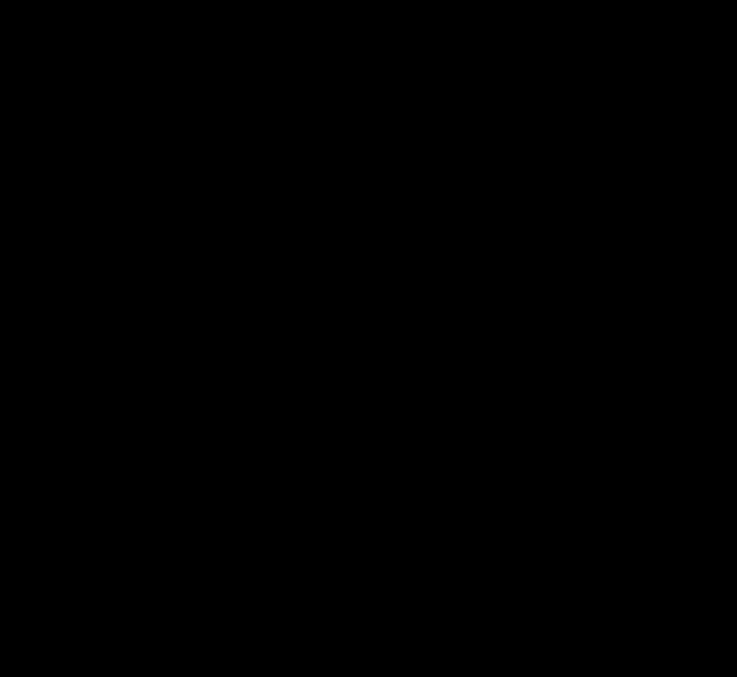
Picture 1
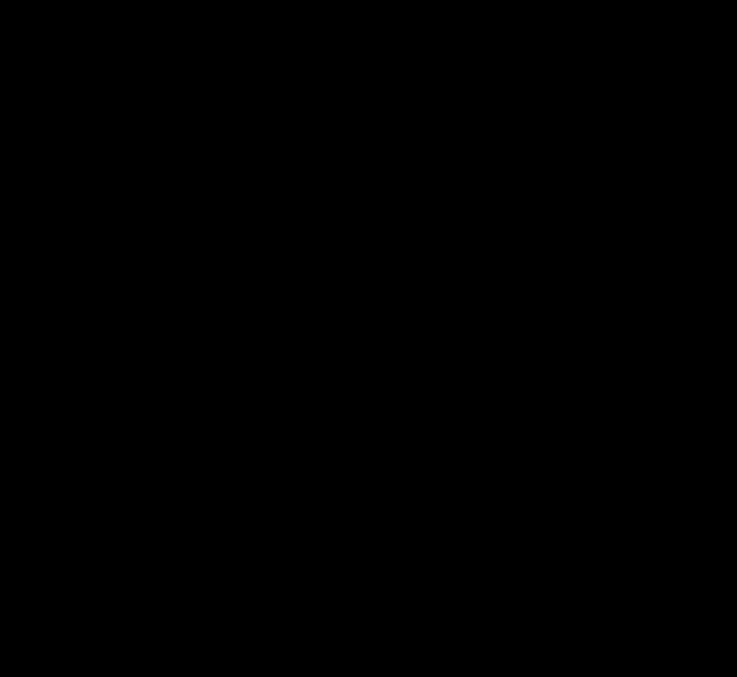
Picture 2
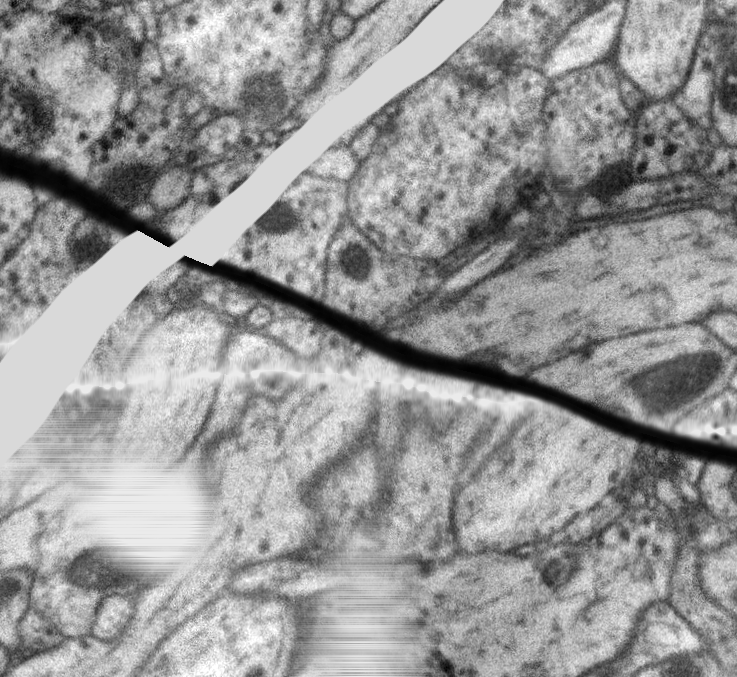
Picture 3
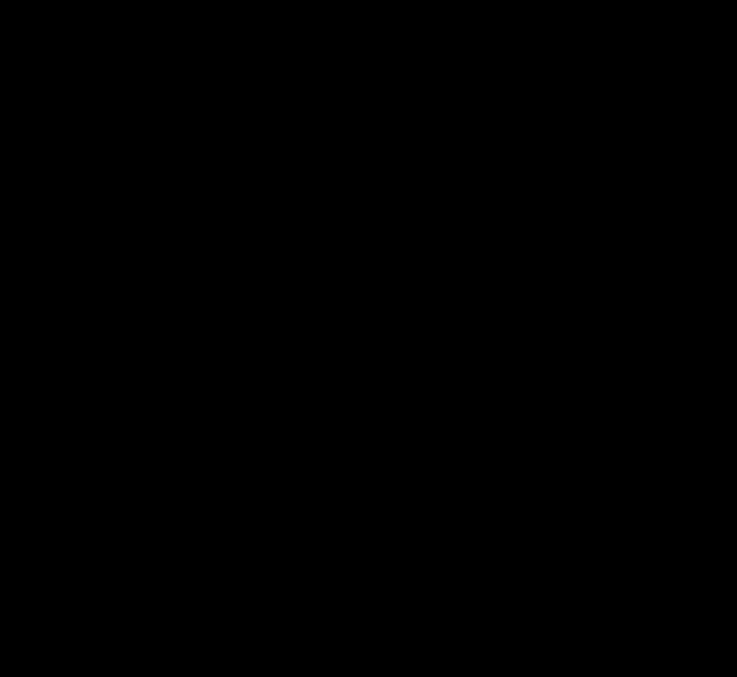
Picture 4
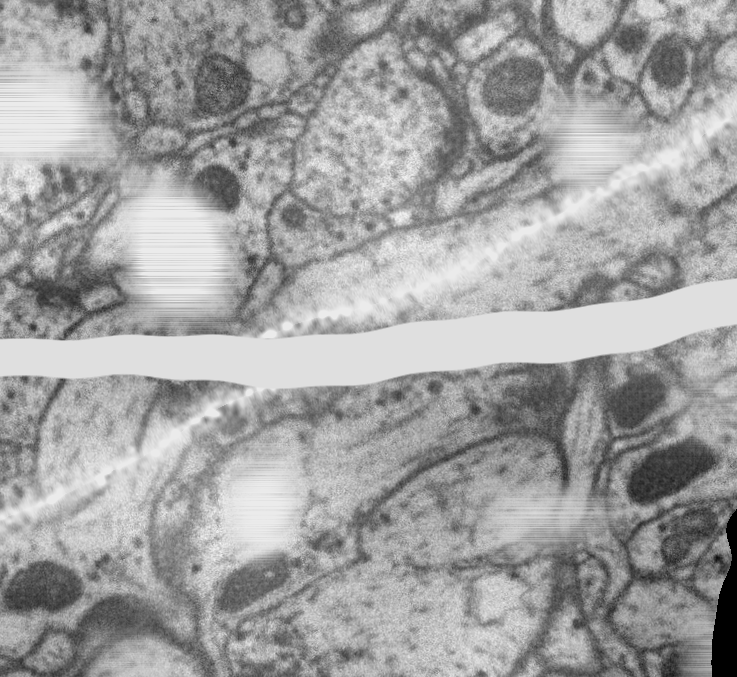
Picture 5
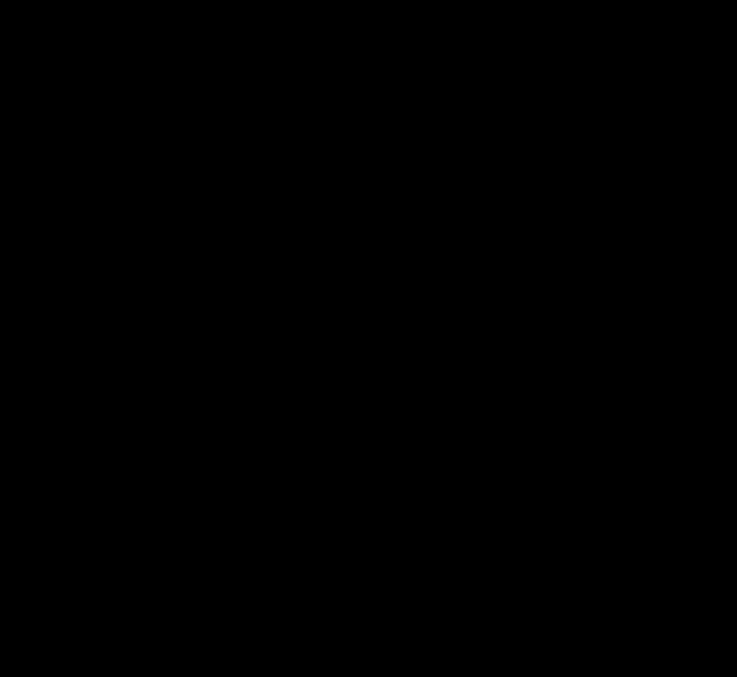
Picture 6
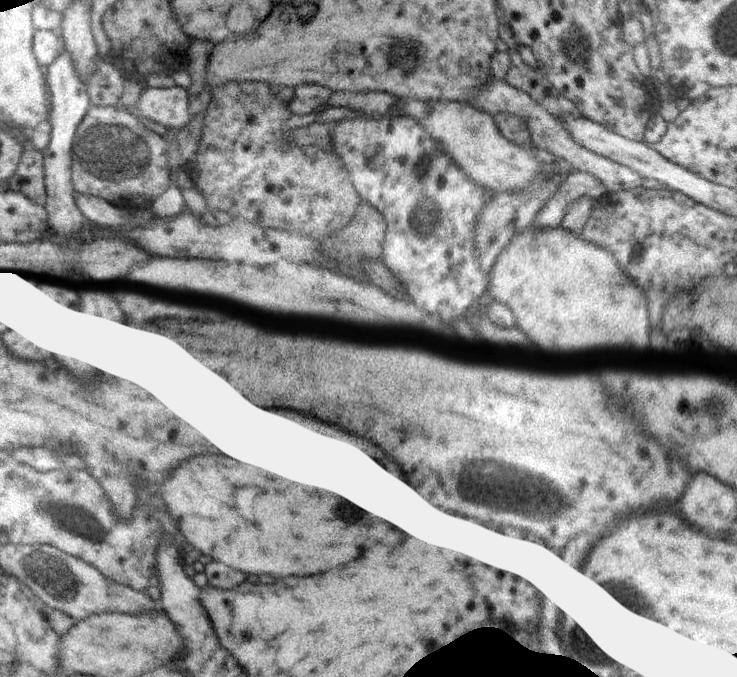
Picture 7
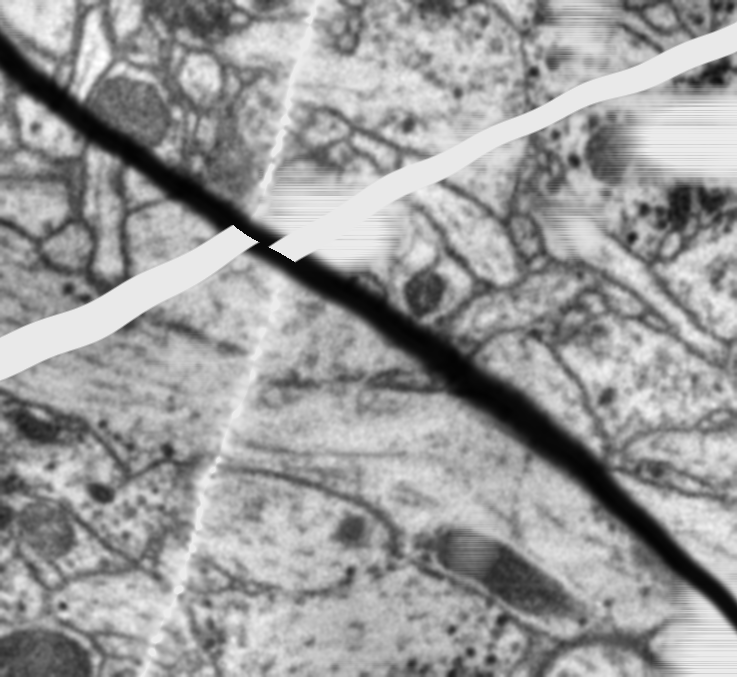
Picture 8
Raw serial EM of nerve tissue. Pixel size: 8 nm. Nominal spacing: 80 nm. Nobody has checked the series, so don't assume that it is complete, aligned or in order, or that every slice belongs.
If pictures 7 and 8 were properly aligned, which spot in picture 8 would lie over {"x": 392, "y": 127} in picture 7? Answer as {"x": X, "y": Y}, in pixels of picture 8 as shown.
{"x": 409, "y": 206}

